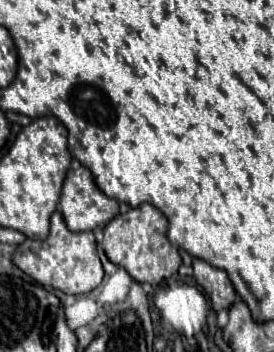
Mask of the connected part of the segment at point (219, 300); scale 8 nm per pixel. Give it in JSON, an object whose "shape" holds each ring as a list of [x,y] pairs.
{"shape":[[[194,260],[194,278],[198,286],[210,296],[214,312],[230,308],[234,304],[236,292],[224,270],[212,268],[204,260]]]}

